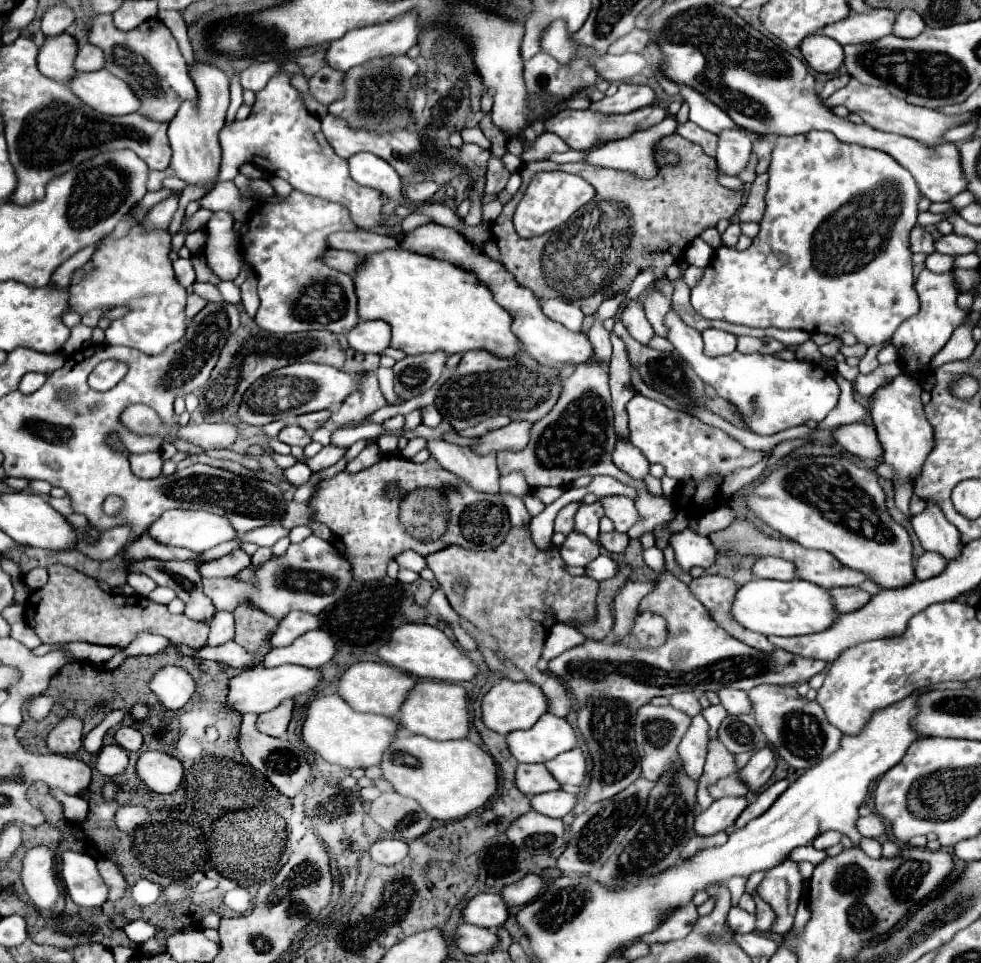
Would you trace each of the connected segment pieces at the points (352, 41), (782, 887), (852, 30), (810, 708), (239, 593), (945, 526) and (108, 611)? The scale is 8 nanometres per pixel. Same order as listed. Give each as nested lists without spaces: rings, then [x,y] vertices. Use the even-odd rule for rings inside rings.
[[[408,10],[388,22],[380,22],[378,26],[366,26],[348,32],[344,38],[334,40],[328,48],[328,64],[340,72],[350,70],[352,66],[360,66],[368,62],[370,58],[378,56],[392,56],[392,54],[406,54],[412,46],[418,42],[418,28],[420,28],[420,18],[416,10]]]
[[[786,860],[780,866],[768,870],[756,888],[756,894],[768,902],[778,916],[772,928],[776,934],[786,934],[792,928],[794,914],[802,898],[802,888],[804,884],[798,872],[798,864],[792,860]]]
[[[870,10],[864,14],[850,14],[848,18],[824,26],[822,34],[834,38],[842,46],[858,44],[858,42],[874,42],[886,34],[892,34],[892,24],[896,20],[896,12],[892,10]]]
[[[756,686],[748,692],[754,708],[756,722],[768,742],[776,748],[776,752],[792,766],[798,770],[806,770],[814,766],[816,762],[828,758],[832,752],[838,750],[842,732],[832,726],[822,710],[822,706],[816,700],[800,698],[794,686]],[[780,718],[790,718],[792,720],[780,720]]]
[[[308,536],[300,544],[290,544],[288,552],[282,556],[272,556],[254,568],[254,582],[230,578],[204,578],[204,594],[214,602],[218,610],[234,612],[240,604],[256,606],[258,610],[268,612],[268,616],[282,620],[288,612],[300,610],[308,614],[320,614],[336,605],[346,596],[348,586],[352,584],[350,564],[338,554],[332,542]]]
[[[928,502],[928,508],[922,514],[912,516],[912,526],[926,552],[940,552],[940,556],[948,562],[960,556],[964,546],[960,532],[946,520],[936,504]]]
[[[62,564],[48,566],[48,576],[48,584],[42,586],[38,592],[30,592],[24,604],[24,620],[44,644],[90,642],[126,648],[140,632],[160,634],[172,642],[182,642],[190,648],[202,648],[206,642],[208,624],[194,622],[184,614],[174,616],[168,612],[166,606],[150,602],[140,594],[104,594],[94,578]]]

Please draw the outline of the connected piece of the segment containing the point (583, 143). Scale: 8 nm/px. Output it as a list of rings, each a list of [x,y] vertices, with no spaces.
[[[644,106],[640,110],[634,110],[632,114],[614,114],[614,116],[606,116],[606,114],[600,114],[594,110],[560,110],[554,116],[546,118],[544,126],[546,126],[546,130],[558,134],[570,148],[590,150],[598,142],[608,144],[610,140],[620,140],[620,138],[632,136],[634,132],[648,130],[650,126],[656,126],[664,118],[666,118],[666,112],[660,106]]]

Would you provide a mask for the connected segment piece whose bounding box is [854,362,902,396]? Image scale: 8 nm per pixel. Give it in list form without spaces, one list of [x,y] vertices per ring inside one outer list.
[[[892,362],[892,364],[888,364],[888,366],[878,366],[878,368],[876,368],[872,374],[868,374],[868,376],[860,374],[858,380],[856,380],[856,384],[854,384],[854,390],[856,390],[858,396],[870,396],[870,394],[874,394],[886,380],[896,378],[898,374],[902,374],[902,366],[900,366],[898,362]]]

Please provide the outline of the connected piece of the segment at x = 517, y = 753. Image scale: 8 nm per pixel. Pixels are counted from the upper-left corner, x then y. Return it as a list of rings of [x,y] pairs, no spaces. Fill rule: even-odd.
[[[542,714],[540,720],[528,730],[514,730],[506,736],[508,750],[519,763],[546,762],[554,756],[576,746],[574,728],[554,714]]]

